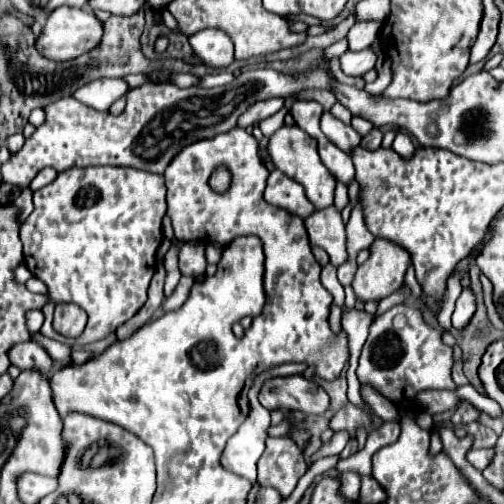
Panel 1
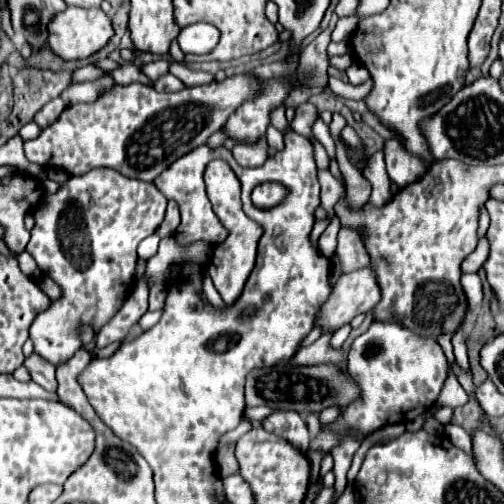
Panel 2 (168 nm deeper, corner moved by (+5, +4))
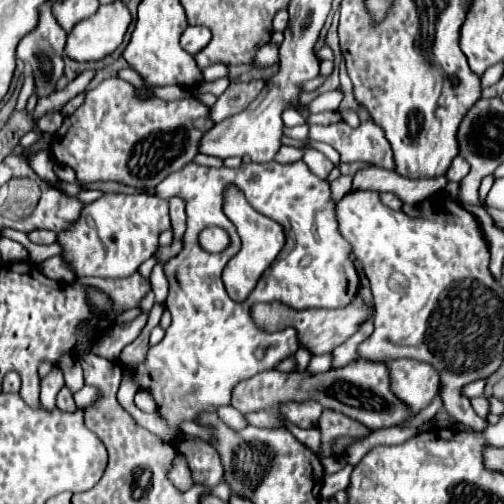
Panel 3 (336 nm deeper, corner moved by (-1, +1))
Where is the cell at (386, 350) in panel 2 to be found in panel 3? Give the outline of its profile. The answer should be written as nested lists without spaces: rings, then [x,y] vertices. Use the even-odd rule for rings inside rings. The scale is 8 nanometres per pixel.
[[[390,361],[388,369],[392,373],[392,389],[396,397],[410,405],[414,413],[428,407],[438,393],[438,373],[432,365],[420,361]]]

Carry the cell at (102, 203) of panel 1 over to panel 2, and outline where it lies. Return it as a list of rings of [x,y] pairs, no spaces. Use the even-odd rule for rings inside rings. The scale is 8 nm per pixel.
[[[94,168],[82,176],[70,176],[64,184],[60,184],[58,192],[42,196],[40,206],[34,210],[36,224],[30,230],[30,242],[26,250],[36,260],[38,268],[62,288],[62,296],[54,300],[42,314],[38,314],[30,328],[30,338],[36,342],[36,352],[42,358],[54,366],[66,362],[76,350],[82,348],[80,330],[84,326],[90,326],[94,332],[98,332],[122,308],[136,282],[136,248],[160,226],[166,202],[166,196],[156,186],[152,186],[152,182],[140,182],[136,178],[122,176],[112,168]]]

